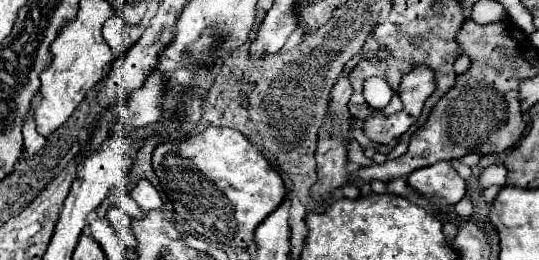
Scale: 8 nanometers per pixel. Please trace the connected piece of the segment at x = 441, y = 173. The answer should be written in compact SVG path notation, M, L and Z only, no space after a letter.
M438 161L430 167L416 169L406 177L406 181L428 201L436 205L440 203L442 209L458 203L466 193L464 179L454 171L448 161Z

